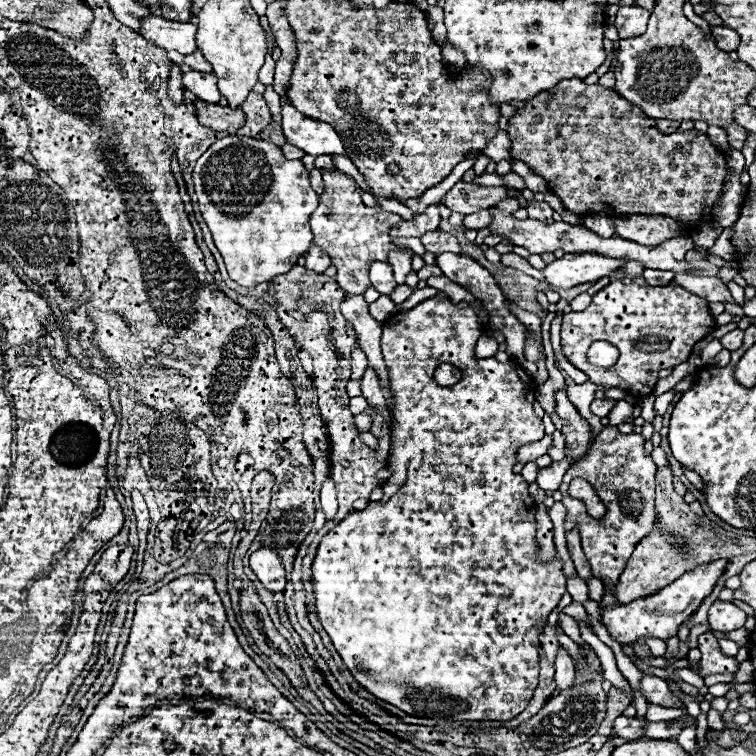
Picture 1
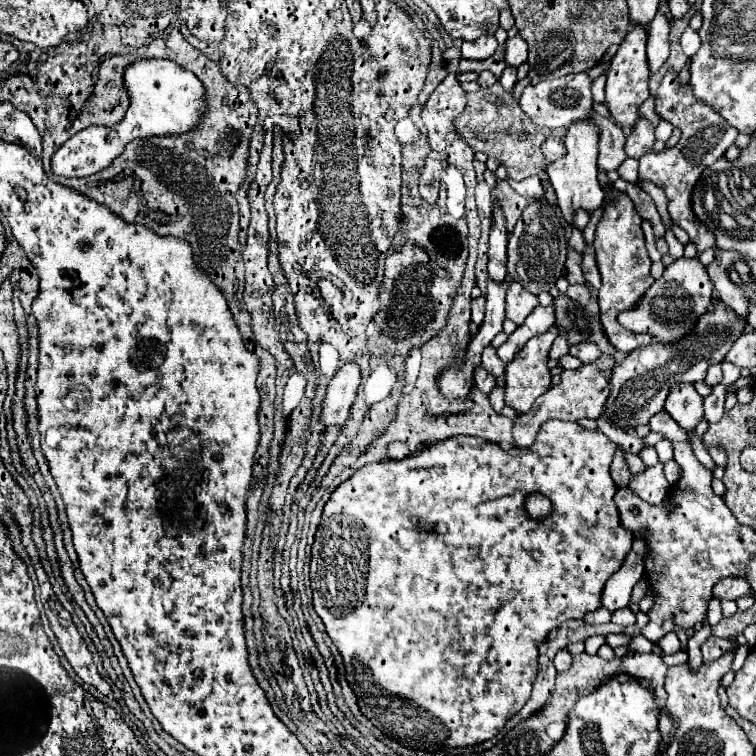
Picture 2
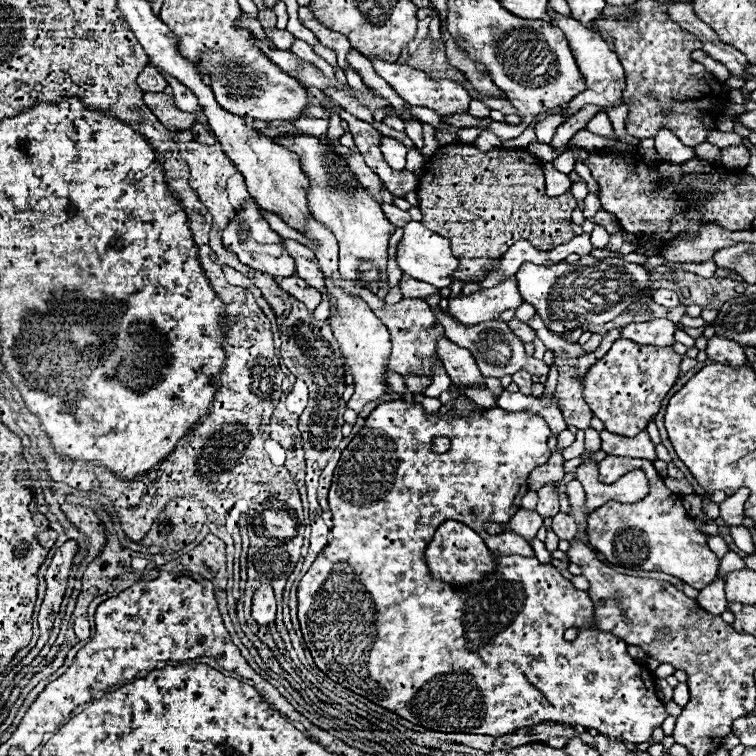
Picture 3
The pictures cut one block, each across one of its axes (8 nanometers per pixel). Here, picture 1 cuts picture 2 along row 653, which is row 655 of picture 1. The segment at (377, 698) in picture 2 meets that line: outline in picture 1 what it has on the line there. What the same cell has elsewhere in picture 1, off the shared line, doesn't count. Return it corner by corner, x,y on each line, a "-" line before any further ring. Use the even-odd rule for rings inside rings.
444,292
436,294
434,298
422,300
408,312
392,314
384,322
382,356
388,366
390,390
392,390
392,418
388,426
390,430
388,468
392,470
392,476
384,482
384,498
378,502
370,502
364,510
348,514
338,526
334,526
322,538
318,552
314,556
314,562
312,562
312,594
314,594
316,614
318,614
322,628
330,636
334,648
342,656
346,668
360,682
360,686
364,686
370,694
396,706
408,716
416,716
416,718
442,716
448,722
460,722
460,720
506,722
506,720
516,718
516,714
520,714
528,706
538,686
538,670
540,670
538,636
542,634
546,626
548,614
558,606
560,598
566,594
566,578
562,574
562,560
554,558
552,562
538,562
536,504
528,492
528,482
522,478
521,474
512,472
518,448
544,438
542,418
536,418
532,410
536,384
514,362
502,364
496,358
476,360
475,346
482,332
484,332
484,326
478,322
476,308
472,308
466,302
452,304
-
442,362
450,362
462,370
462,380
458,384
444,388
432,382
432,372

